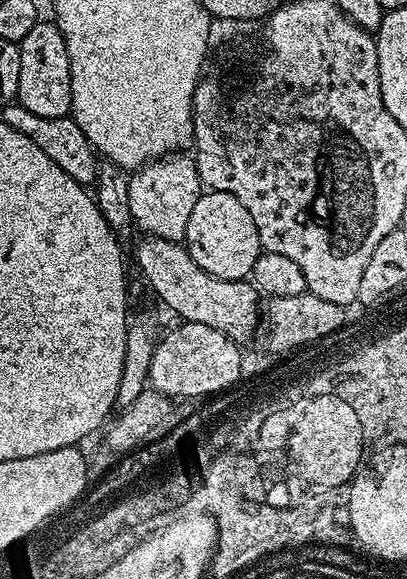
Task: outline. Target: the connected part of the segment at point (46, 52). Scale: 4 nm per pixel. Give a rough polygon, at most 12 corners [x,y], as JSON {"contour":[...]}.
{"contour":[[56,22],[19,44],[16,102],[38,117],[71,105],[71,65]]}

